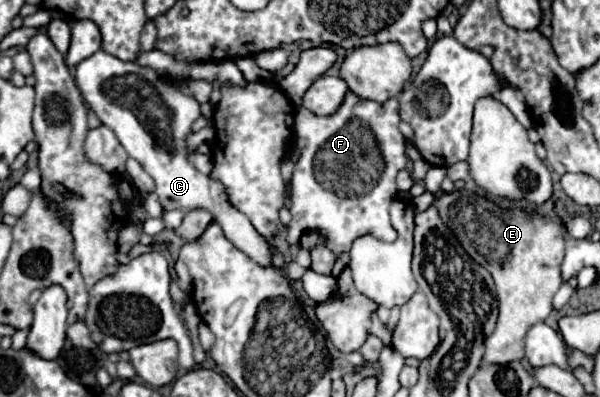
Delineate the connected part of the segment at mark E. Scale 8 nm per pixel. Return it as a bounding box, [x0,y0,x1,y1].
[435,191,565,365]

